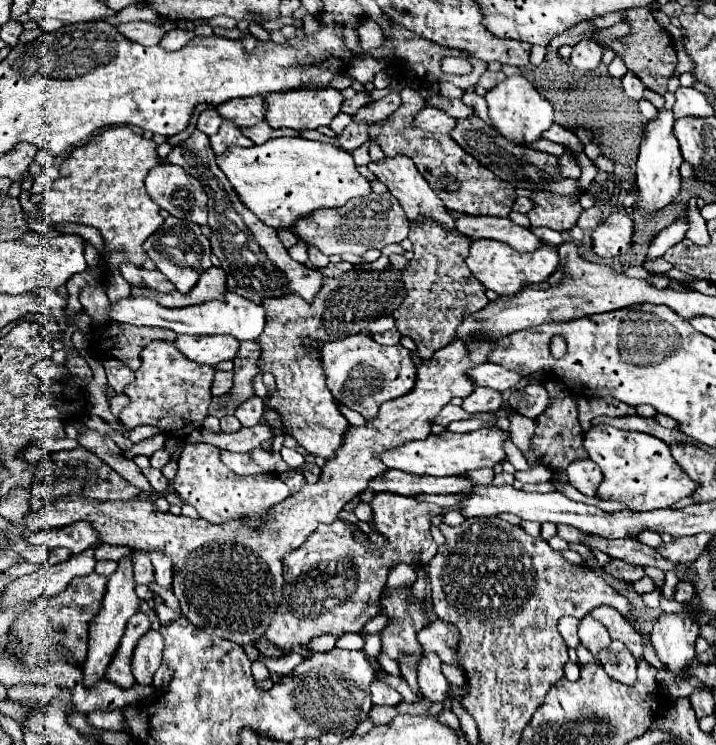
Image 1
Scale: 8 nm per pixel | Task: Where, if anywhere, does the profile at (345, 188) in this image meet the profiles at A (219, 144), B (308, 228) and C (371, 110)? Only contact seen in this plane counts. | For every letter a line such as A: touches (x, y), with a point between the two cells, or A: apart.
A: touches (235, 145)
B: touches (330, 208)
C: apart

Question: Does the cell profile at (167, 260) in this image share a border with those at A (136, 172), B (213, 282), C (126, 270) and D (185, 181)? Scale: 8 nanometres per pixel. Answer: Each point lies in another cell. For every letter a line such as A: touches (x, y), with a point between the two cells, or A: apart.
A: touches (150, 235)
B: touches (190, 289)
C: touches (167, 278)
D: touches (185, 220)

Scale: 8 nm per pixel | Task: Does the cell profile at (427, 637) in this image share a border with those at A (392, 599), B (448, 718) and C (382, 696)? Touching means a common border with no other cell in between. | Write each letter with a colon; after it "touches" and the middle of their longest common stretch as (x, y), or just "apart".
A: touches (417, 638)
B: apart
C: apart

